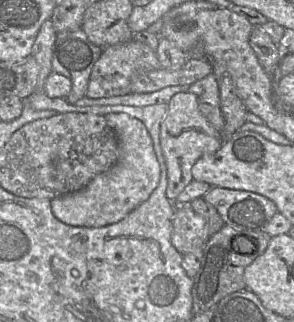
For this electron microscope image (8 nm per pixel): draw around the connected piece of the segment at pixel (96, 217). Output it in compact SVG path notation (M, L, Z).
M124 113L108 114L105 115L105 118L108 125L116 133L119 142L118 160L109 170L95 176L82 189L51 200L51 211L53 215L67 225L102 227L117 223L147 200L159 183L160 166L156 158L151 136L145 125L140 120Z

